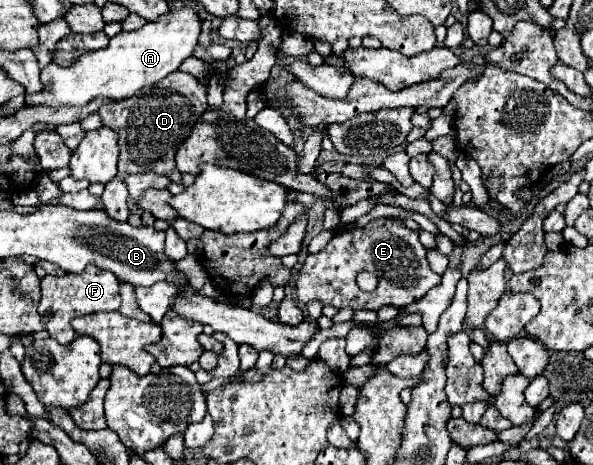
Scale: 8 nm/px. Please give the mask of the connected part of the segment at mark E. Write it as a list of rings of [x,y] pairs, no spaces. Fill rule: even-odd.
[[[376,220],[362,230],[336,232],[324,250],[310,254],[296,280],[296,296],[302,304],[320,302],[330,304],[336,310],[380,310],[382,306],[404,308],[420,302],[430,288],[438,286],[442,276],[432,272],[426,260],[426,248],[418,240],[418,232],[406,228],[394,220]],[[358,272],[372,272],[378,278],[374,292],[360,292],[356,284]]]

